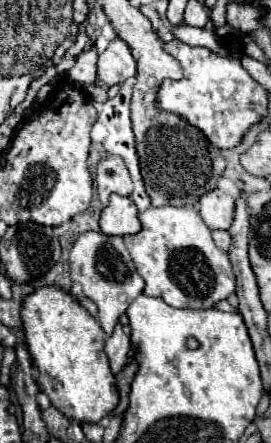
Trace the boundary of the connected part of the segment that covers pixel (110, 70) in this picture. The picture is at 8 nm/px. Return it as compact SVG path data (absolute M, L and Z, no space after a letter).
M121 38L111 40L107 50L99 54L97 78L105 86L113 86L113 84L123 84L127 78L135 78L135 74L137 74L137 64L131 56L129 46Z

